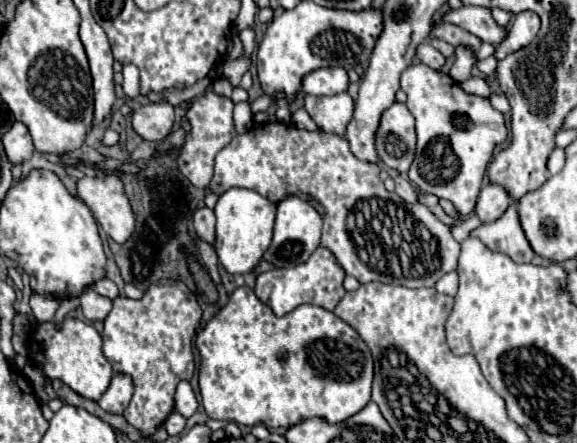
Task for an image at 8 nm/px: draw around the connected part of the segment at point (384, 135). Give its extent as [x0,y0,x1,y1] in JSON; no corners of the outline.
[376,102,416,176]

